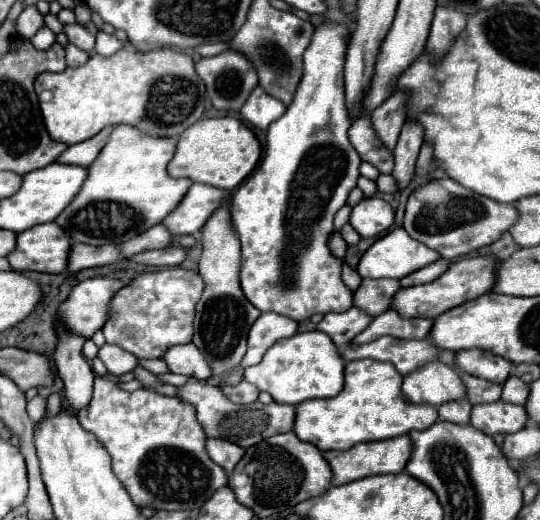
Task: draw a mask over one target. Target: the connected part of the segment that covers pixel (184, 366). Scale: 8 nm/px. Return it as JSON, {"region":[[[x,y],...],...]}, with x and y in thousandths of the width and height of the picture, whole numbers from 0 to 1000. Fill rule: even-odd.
{"region":[[[339,662],[339,665],[320,665],[306,677],[302,688],[320,719],[343,719],[357,723],[369,731],[383,731],[394,715],[387,700],[380,700],[380,688],[357,662]]]}

